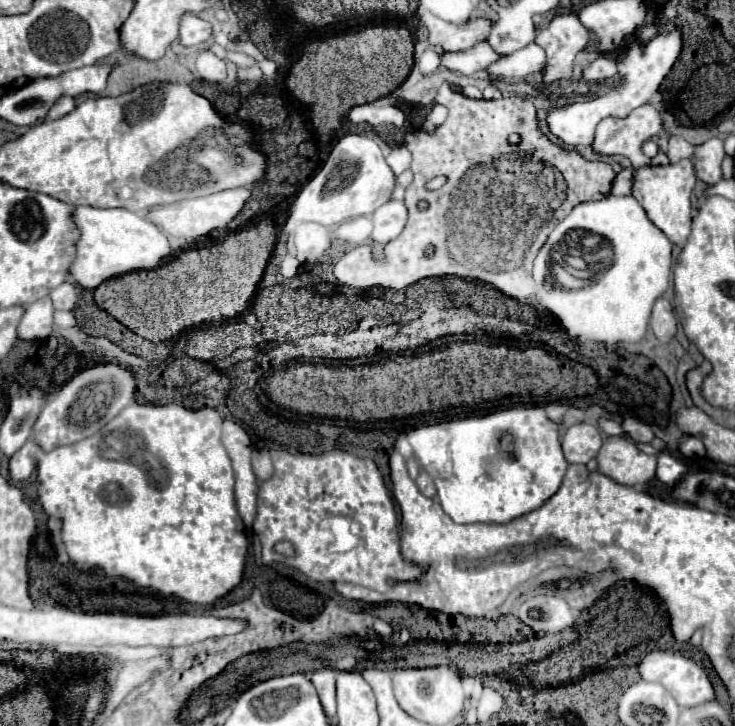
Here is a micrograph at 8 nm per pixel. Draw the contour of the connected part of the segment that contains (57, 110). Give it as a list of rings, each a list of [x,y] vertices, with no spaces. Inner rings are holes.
[[[60,98],[56,104],[54,104],[54,108],[50,110],[50,114],[48,114],[48,118],[50,120],[56,120],[56,118],[62,118],[62,116],[66,116],[66,114],[70,114],[70,110],[74,110],[76,108],[76,102],[72,100],[72,98]]]

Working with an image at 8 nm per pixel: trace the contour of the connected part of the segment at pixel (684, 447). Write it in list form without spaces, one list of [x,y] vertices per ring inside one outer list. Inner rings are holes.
[[[682,436],[680,438],[680,442],[678,442],[678,448],[680,448],[680,452],[684,454],[684,456],[688,456],[688,458],[704,458],[706,456],[706,452],[704,452],[704,444],[698,440],[698,438],[694,438],[694,436]]]

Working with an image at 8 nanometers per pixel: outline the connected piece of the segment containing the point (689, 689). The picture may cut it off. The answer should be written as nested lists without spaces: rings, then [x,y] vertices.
[[[652,650],[644,656],[644,660],[638,666],[642,680],[646,682],[658,682],[662,684],[666,690],[670,690],[670,694],[674,696],[674,700],[680,706],[698,706],[706,700],[714,700],[714,690],[712,684],[706,676],[706,672],[690,658],[686,658],[680,652],[674,650]]]

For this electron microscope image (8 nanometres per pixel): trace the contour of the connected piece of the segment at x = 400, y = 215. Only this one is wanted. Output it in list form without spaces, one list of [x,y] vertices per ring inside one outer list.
[[[390,200],[384,206],[380,206],[372,220],[374,220],[374,230],[372,230],[372,240],[378,244],[386,244],[394,240],[406,226],[406,206],[404,202]]]

